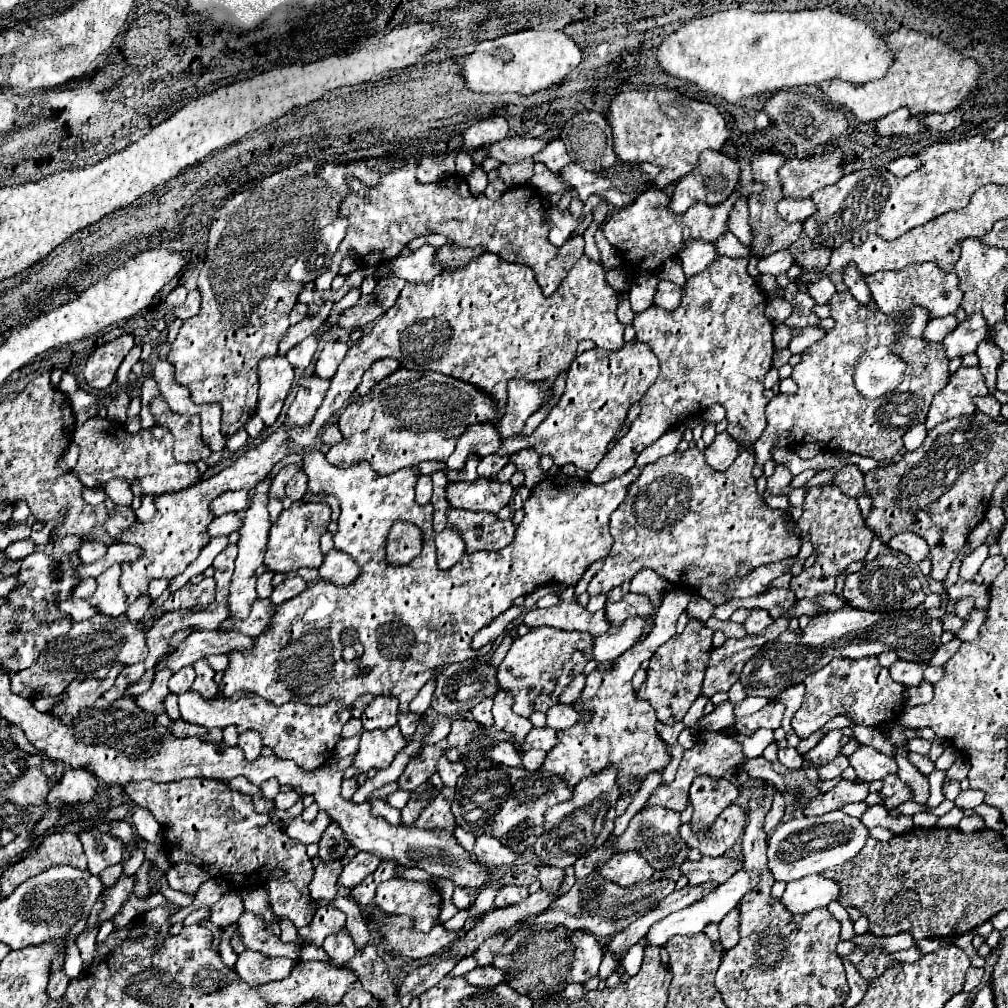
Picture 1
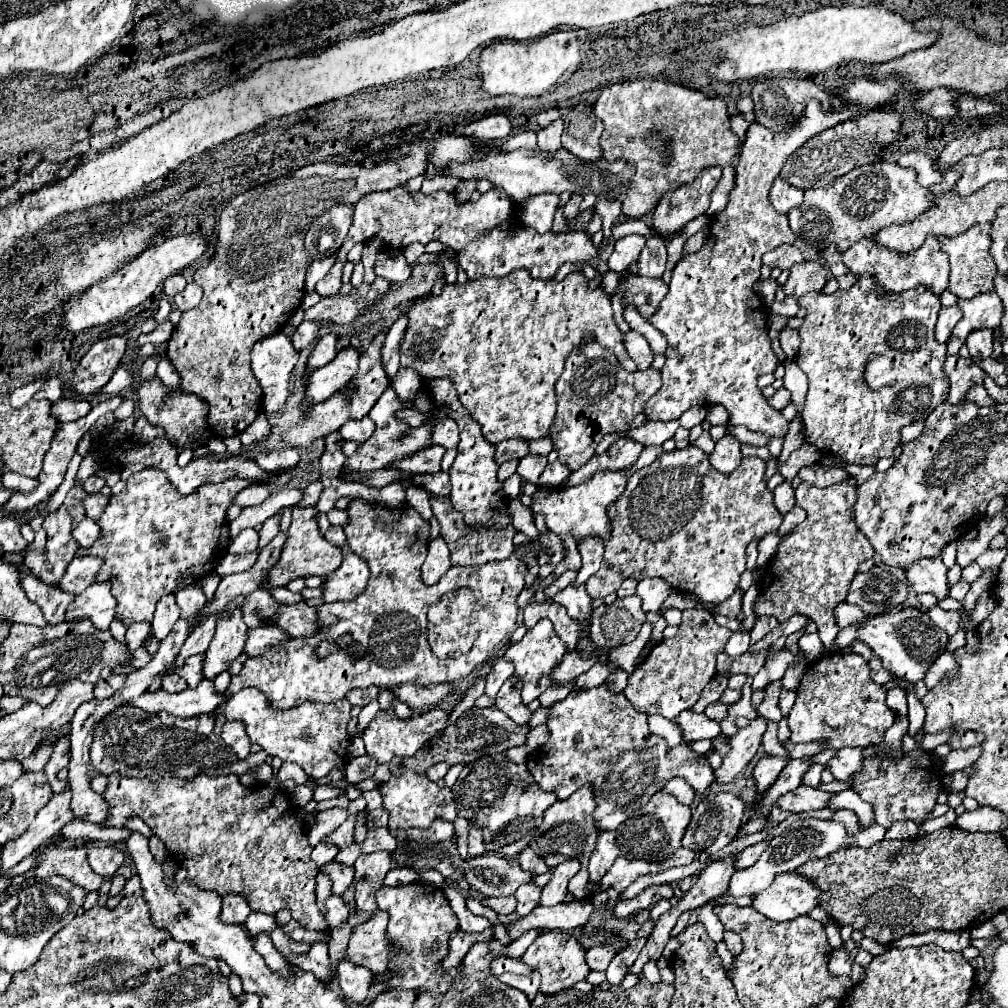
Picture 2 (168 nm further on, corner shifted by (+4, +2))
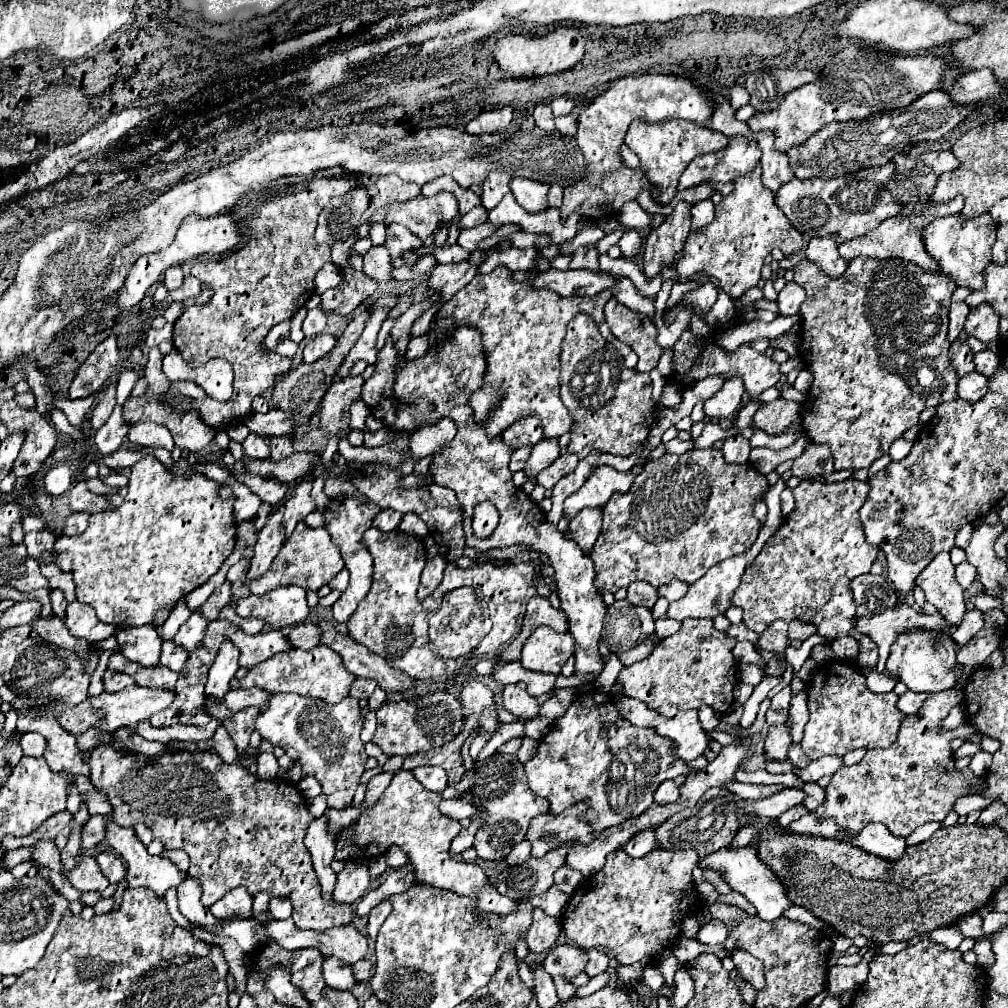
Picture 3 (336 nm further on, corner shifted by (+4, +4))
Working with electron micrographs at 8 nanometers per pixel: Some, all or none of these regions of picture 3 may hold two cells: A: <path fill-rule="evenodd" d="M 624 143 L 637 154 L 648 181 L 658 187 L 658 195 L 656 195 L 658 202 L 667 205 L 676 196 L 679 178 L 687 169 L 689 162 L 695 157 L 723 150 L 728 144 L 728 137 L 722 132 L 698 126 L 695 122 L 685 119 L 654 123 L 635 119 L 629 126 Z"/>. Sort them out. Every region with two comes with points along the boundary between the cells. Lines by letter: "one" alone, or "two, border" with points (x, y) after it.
A: one

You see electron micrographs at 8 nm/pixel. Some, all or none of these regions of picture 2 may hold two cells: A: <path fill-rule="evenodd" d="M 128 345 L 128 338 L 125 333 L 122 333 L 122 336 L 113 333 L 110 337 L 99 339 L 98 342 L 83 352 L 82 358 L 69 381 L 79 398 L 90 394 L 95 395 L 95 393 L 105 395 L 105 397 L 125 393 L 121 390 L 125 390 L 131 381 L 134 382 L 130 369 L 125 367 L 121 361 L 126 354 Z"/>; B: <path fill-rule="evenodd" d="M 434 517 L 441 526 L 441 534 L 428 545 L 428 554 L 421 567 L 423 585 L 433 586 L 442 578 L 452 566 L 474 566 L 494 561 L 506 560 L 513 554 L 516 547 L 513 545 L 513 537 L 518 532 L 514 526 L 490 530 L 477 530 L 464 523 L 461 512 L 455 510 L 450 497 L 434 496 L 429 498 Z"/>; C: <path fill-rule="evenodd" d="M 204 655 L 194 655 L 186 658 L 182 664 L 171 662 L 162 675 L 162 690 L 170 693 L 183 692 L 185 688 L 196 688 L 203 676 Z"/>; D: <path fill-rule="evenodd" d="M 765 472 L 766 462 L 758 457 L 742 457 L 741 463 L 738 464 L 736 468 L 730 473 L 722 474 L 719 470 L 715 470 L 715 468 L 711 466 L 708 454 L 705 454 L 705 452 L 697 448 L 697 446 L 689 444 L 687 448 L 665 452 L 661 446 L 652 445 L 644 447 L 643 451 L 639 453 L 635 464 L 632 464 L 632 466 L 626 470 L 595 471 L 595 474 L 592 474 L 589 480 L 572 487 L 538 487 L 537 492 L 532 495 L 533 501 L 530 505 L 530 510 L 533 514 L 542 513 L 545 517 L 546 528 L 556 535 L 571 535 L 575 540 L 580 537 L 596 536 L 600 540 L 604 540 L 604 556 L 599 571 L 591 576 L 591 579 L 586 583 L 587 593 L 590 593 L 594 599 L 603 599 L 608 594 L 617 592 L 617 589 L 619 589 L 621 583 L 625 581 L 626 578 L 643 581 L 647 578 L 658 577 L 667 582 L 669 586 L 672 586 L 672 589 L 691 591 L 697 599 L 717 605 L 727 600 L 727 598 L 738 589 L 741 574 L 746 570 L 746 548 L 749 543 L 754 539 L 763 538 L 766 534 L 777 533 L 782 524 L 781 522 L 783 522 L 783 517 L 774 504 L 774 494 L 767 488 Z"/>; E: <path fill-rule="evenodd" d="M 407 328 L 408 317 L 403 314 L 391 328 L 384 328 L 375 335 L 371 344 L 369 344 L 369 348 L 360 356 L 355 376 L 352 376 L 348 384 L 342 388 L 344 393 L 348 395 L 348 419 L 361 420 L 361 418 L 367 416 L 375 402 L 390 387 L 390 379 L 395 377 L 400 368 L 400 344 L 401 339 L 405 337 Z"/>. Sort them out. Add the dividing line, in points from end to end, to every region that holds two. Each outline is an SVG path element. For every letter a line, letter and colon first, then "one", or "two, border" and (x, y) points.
A: two, border (121, 363), (110, 378), (99, 393)
B: two, border (440, 535), (448, 547), (449, 559), (452, 565)
C: two, border (166, 673), (179, 675), (188, 686)
D: two, border (663, 451), (628, 479), (624, 490), (606, 510), (609, 531), (605, 541)
E: two, border (390, 328), (381, 349), (381, 363), (389, 379)

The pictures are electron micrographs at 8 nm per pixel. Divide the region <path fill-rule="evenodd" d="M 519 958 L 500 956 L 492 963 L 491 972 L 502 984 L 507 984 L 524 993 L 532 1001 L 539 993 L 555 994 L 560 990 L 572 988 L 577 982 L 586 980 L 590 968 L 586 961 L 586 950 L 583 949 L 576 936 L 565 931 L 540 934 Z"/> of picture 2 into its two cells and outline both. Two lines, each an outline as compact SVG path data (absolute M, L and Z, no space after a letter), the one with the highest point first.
M565 931L547 932L540 934L520 957L522 962L527 963L529 968L533 968L541 974L542 984L540 993L555 994L560 990L572 988L577 982L586 980L590 968L586 961L586 950L583 949L576 936L568 934Z
M500 956L492 963L491 972L502 984L507 984L524 993L532 1001L540 993L542 984L539 971L529 968L519 958Z

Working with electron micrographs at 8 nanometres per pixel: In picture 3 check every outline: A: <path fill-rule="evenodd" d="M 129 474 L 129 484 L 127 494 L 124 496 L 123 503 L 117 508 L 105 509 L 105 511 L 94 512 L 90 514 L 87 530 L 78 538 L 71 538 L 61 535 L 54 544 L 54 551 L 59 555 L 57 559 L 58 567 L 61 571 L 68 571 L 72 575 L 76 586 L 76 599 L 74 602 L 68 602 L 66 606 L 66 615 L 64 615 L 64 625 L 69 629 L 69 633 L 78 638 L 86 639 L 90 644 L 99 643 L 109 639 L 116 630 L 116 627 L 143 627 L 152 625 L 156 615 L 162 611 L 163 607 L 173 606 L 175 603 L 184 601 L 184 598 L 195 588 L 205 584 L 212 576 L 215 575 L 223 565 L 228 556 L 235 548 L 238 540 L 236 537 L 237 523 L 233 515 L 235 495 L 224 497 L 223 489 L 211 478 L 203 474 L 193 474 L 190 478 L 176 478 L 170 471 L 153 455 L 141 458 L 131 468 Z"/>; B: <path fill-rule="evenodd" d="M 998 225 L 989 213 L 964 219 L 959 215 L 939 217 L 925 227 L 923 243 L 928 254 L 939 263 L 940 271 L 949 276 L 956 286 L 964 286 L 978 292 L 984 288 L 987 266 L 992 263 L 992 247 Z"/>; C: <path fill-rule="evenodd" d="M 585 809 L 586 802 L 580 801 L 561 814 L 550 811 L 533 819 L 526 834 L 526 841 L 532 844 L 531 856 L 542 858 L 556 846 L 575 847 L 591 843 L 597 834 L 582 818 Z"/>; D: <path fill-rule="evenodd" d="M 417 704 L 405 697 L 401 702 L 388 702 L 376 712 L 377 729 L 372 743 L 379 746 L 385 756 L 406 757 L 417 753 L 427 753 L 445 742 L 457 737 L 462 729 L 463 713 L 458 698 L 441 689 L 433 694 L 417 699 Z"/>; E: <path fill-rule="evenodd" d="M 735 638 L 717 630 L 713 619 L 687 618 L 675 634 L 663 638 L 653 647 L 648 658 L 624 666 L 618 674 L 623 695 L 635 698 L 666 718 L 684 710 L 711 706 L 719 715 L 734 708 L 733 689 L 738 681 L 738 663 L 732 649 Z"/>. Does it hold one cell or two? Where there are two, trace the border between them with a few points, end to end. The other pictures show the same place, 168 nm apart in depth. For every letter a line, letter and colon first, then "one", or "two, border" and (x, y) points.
A: two, border (75, 599), (89, 604), (101, 621), (116, 626)
B: one
C: one
D: one
E: one

